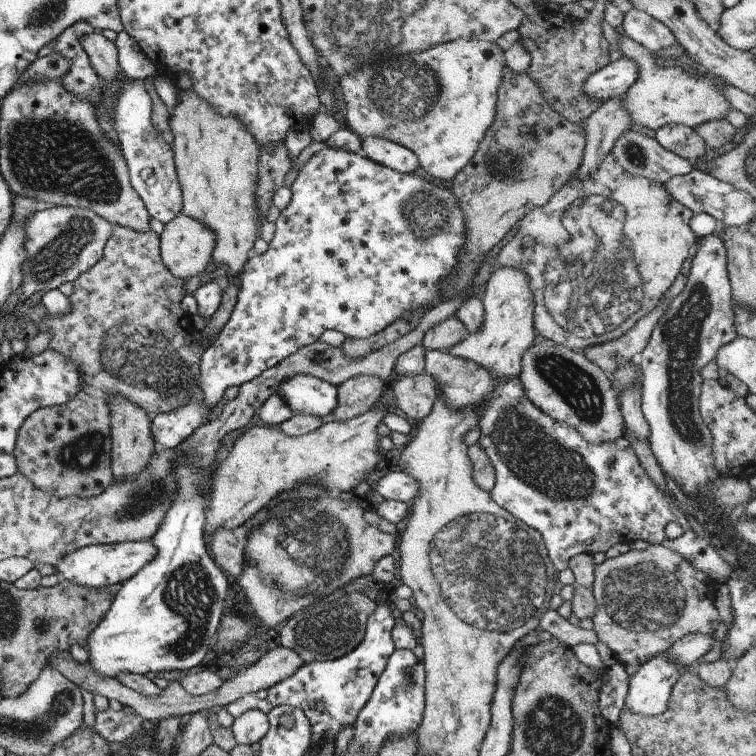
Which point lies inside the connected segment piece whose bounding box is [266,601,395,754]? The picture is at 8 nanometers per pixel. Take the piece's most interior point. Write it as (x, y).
(330, 694)

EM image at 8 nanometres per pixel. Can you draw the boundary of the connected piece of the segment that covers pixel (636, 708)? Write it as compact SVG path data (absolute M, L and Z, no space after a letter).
M664 653L649 658L629 678L624 707L634 715L651 717L662 714L667 709L672 685L688 669L691 668L671 663Z

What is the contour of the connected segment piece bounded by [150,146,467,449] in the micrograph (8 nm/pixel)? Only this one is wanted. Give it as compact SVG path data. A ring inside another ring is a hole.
M325 146L316 154L311 156L297 171L297 176L290 186L290 201L283 210L279 211L279 216L274 222L275 230L273 238L267 245L267 250L263 254L250 254L244 262L239 280L239 290L236 294L236 301L233 305L229 320L221 327L216 337L207 345L205 352L201 354L199 361L199 378L197 378L197 386L201 390L201 398L195 402L188 402L179 406L170 412L159 412L151 417L150 428L154 444L158 442L166 448L175 449L183 440L186 440L199 426L207 423L207 415L214 405L219 402L223 391L229 386L239 386L248 380L253 380L259 376L265 369L275 366L280 360L286 356L293 354L299 348L310 345L320 338L325 330L339 331L347 338L355 338L361 340L369 338L381 330L385 330L391 322L399 320L411 310L423 310L430 305L437 303L439 298L439 284L443 280L447 280L459 260L459 252L463 250L463 242L465 242L465 224L463 224L463 212L457 204L457 198L453 196L453 192L447 188L439 187L431 182L427 182L423 178L412 173L400 173L389 167L381 166L362 155L347 152L343 148L329 148Z

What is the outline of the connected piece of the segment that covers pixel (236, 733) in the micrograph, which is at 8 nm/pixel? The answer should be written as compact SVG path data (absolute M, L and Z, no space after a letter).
M258 709L243 712L233 720L230 727L236 745L251 745L258 742L268 730L266 715Z

